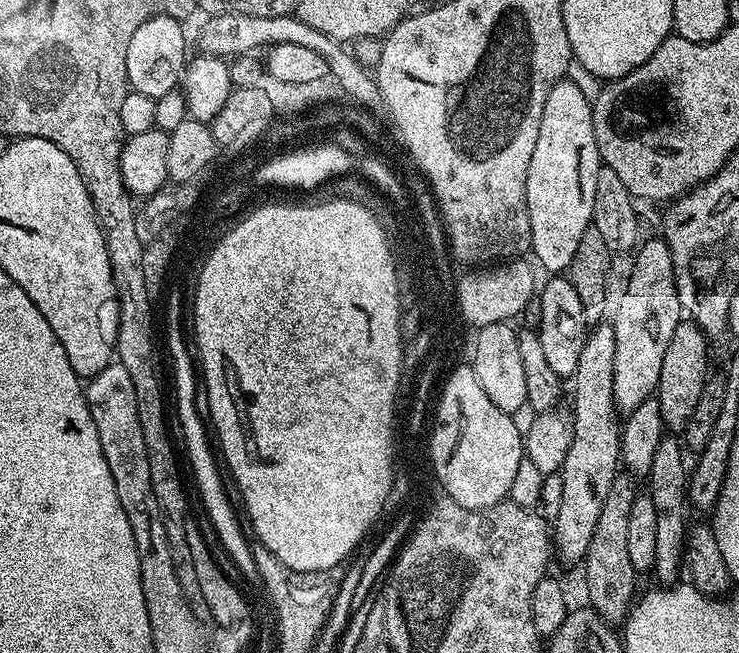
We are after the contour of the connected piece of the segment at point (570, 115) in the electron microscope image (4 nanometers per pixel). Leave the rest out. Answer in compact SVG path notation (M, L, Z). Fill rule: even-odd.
M567 78L562 79L552 87L550 94L546 94L546 106L542 106L542 122L538 126L538 143L534 145L534 154L530 158L530 170L526 174L526 206L530 218L530 234L532 235L531 255L536 255L536 260L545 268L548 274L564 274L574 262L574 254L578 254L578 242L582 242L582 234L592 223L592 211L594 210L594 190L598 187L598 170L602 167L602 161L598 154L598 142L594 142L594 122L592 121L592 101L588 100L581 90L578 90L574 82Z

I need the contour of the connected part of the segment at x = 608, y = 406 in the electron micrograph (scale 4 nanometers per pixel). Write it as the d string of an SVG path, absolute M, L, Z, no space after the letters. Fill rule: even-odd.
M611 323L595 325L584 339L574 383L576 397L572 400L570 416L572 441L564 467L558 473L562 478L562 494L560 505L554 510L554 544L566 559L580 562L588 553L594 526L598 526L598 514L602 514L602 502L606 502L606 494L610 494L610 486L621 463L622 420L614 398L614 330Z

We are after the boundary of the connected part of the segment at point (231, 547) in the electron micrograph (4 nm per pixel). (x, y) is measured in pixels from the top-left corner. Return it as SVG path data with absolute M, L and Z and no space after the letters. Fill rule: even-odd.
M177 333L171 336L169 344L172 345L172 352L175 352L175 356L178 358L176 364L179 365L179 391L174 395L174 399L178 402L178 414L182 418L182 439L184 439L185 446L188 447L188 460L192 463L192 472L196 475L196 484L200 487L200 496L204 499L204 508L208 511L207 523L215 530L216 536L226 550L226 554L230 554L234 566L238 566L240 576L243 579L255 581L258 577L258 566L254 564L254 554L250 554L249 540L242 534L241 517L233 510L230 496L224 493L224 484L220 481L220 472L216 469L216 460L212 457L212 448L208 445L208 436L204 433L204 424L206 428L205 417L202 412L202 417L200 417L200 412L196 409L198 372L194 367L193 353L190 348L190 353L188 353L185 342L182 341L182 338L179 338Z

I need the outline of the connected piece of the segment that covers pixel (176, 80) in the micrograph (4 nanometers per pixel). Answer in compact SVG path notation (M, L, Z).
M155 16L142 22L142 26L134 30L130 46L126 49L126 74L131 91L158 97L178 87L184 75L186 57L189 55L184 27L181 21L169 16Z

